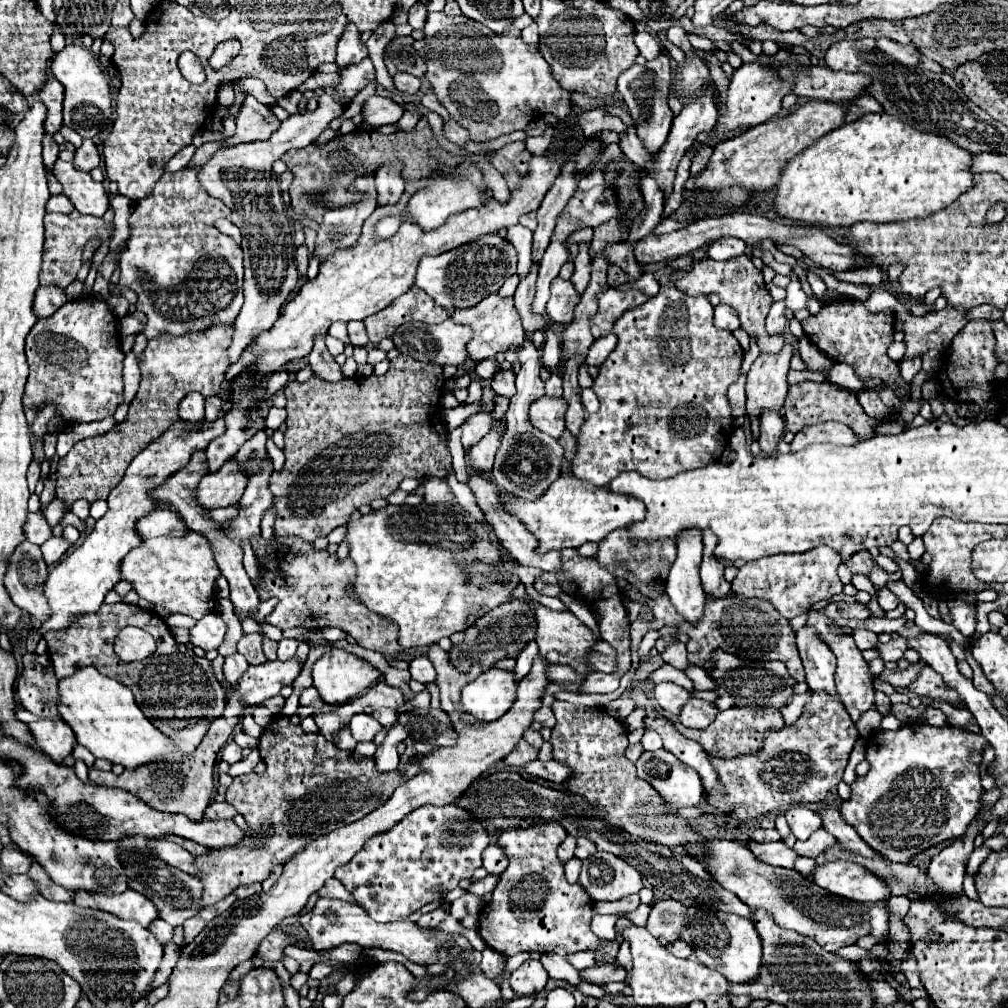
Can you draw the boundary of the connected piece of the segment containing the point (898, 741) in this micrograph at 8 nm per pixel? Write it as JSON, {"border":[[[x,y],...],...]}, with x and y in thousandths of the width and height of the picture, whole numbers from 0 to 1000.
{"border":[[[904,718],[892,724],[870,724],[866,736],[860,738],[860,756],[864,764],[860,770],[850,772],[844,780],[844,794],[836,796],[834,810],[844,817],[852,829],[872,847],[886,855],[902,855],[902,851],[922,839],[928,839],[941,831],[951,831],[957,827],[959,819],[965,815],[973,802],[973,764],[963,756],[963,748],[975,748],[979,734],[973,727],[955,725],[941,720],[922,720]]]}

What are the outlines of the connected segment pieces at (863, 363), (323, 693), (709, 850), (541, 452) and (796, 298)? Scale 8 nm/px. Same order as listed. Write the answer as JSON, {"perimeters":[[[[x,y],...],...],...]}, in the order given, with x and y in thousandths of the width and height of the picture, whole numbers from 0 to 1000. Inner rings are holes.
{"perimeters":[[[[832,298],[816,304],[811,313],[803,313],[795,319],[803,337],[818,351],[824,351],[830,359],[846,363],[852,377],[874,375],[878,381],[886,381],[892,375],[892,361],[880,353],[880,345],[886,339],[886,310],[860,310],[852,300]]],[[[328,645],[311,659],[311,681],[322,698],[338,700],[360,688],[378,671],[364,655],[342,645]]],[[[699,831],[697,843],[684,847],[691,851],[701,865],[723,885],[735,891],[743,901],[757,901],[775,921],[789,923],[797,929],[807,931],[820,944],[828,944],[834,938],[848,937],[850,931],[862,927],[862,901],[866,897],[852,897],[820,885],[809,875],[801,873],[795,865],[759,857],[741,839],[715,831]]],[[[523,337],[517,347],[515,347],[515,359],[517,359],[517,367],[513,371],[513,391],[507,395],[505,407],[501,411],[501,421],[503,421],[503,429],[497,437],[497,444],[491,452],[491,462],[489,462],[489,474],[493,478],[493,482],[505,490],[517,492],[517,494],[533,494],[533,490],[541,488],[543,482],[553,476],[555,472],[555,454],[559,444],[553,440],[551,435],[531,427],[525,421],[525,403],[527,399],[531,399],[533,395],[541,393],[541,385],[539,379],[535,375],[535,367],[537,367],[537,357],[535,357],[535,347],[531,347],[529,339]]],[[[785,278],[779,288],[779,301],[782,307],[789,310],[800,306],[801,293],[797,289],[792,278]]]]}

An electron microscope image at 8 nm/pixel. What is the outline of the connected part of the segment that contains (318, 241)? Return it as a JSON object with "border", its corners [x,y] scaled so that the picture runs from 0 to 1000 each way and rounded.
{"border":[[[370,173],[354,175],[350,181],[350,187],[356,190],[364,190],[362,198],[344,206],[336,208],[324,208],[320,214],[320,220],[316,222],[314,236],[313,236],[313,250],[316,254],[316,260],[320,262],[332,248],[348,246],[350,240],[354,240],[358,232],[358,224],[368,214],[368,210],[374,206],[372,200],[372,181]]]}

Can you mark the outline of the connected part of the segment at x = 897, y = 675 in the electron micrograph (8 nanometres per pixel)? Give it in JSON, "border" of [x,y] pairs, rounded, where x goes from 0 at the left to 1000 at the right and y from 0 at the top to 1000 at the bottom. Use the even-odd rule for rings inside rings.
{"border":[[[916,657],[914,659],[910,659],[908,663],[900,663],[900,665],[882,665],[882,663],[878,663],[874,669],[866,669],[864,673],[866,675],[874,675],[874,677],[880,677],[880,679],[884,679],[884,681],[894,681],[894,683],[898,683],[902,677],[906,677],[906,673],[910,671],[910,665],[914,665],[914,661],[916,661]]]}

